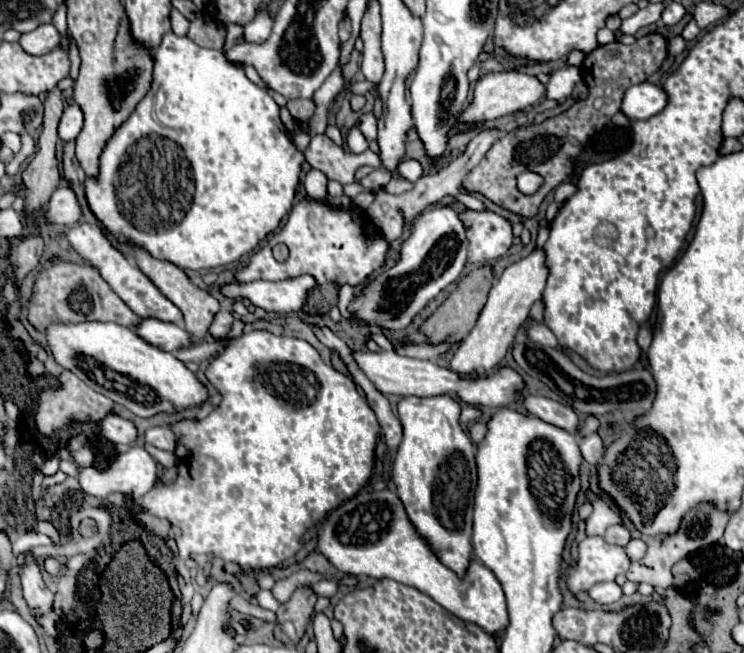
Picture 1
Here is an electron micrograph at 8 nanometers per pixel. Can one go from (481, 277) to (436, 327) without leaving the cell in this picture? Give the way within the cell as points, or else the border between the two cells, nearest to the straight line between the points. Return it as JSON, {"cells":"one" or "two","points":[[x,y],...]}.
{"cells":"one","points":[[466,310]]}

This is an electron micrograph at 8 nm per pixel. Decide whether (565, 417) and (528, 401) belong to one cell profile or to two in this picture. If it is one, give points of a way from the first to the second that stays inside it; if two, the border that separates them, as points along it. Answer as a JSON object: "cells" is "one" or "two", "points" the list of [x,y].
{"cells":"one","points":[[547,416]]}

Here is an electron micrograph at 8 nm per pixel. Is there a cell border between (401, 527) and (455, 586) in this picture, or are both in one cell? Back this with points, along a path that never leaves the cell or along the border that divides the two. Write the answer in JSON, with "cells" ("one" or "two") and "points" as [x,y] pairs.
{"cells":"one","points":[[423,562]]}

